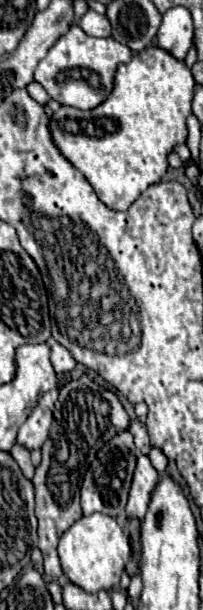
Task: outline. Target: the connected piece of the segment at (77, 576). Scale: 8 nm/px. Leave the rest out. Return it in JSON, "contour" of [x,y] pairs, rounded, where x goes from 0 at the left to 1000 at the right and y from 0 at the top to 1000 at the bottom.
{"contour":[[[453,841],[374,854],[296,880],[286,910],[305,923],[305,939],[335,952],[355,952],[365,959],[394,959],[433,972],[473,972],[493,966],[542,969],[581,962],[611,926],[640,916],[640,887],[552,848],[512,841]]]}

